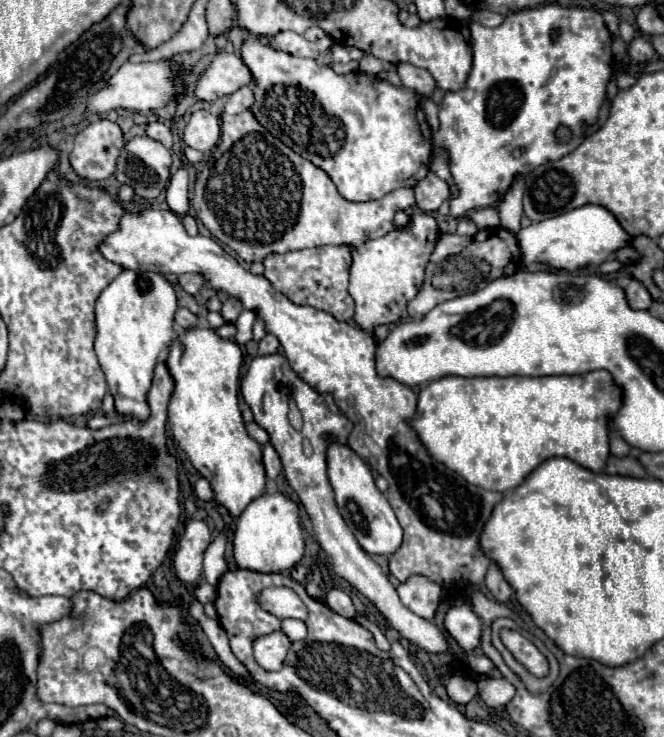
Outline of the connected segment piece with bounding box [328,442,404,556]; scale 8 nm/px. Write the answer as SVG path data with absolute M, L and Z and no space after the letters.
M332 442L328 448L328 476L336 494L336 504L340 508L340 514L348 524L348 528L352 530L352 534L356 536L358 544L368 554L378 554L378 556L394 554L402 544L404 530L400 528L396 514L388 504L388 500L384 498L384 494L376 488L374 476L366 466L366 462L350 448Z

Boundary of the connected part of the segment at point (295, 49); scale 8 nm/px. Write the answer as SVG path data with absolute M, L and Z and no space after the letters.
M280 32L270 40L270 46L276 50L282 50L292 56L306 56L306 58L318 58L322 50L327 50L334 43L335 41L327 35L316 42L308 42L304 36L296 32Z

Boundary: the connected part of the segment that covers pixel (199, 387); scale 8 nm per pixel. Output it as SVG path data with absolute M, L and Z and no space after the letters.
M192 328L184 336L178 336L172 344L172 352L166 360L168 370L176 382L174 394L168 406L168 424L178 446L188 454L192 466L210 482L214 500L228 510L232 518L238 518L244 508L266 494L266 472L262 464L262 448L252 440L244 428L238 408L238 380L242 366L242 352L236 342L220 338L212 328Z

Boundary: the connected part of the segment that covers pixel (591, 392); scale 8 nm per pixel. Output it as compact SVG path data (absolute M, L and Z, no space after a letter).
M592 370L574 376L442 376L428 382L418 394L414 418L408 422L424 444L426 452L446 468L460 474L468 484L484 490L514 490L544 460L564 456L576 464L604 472L608 452L608 416L620 406L620 388L606 370Z

